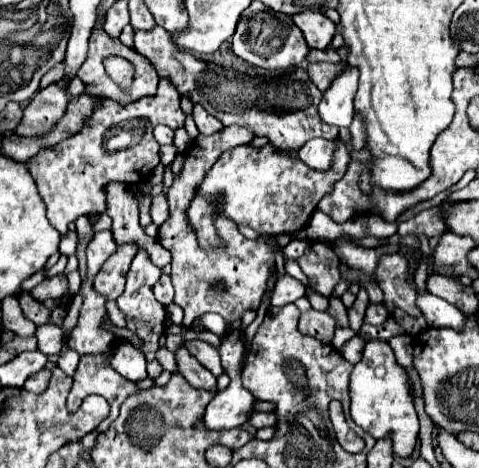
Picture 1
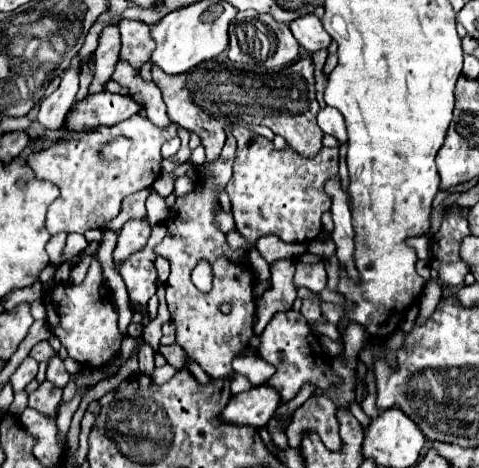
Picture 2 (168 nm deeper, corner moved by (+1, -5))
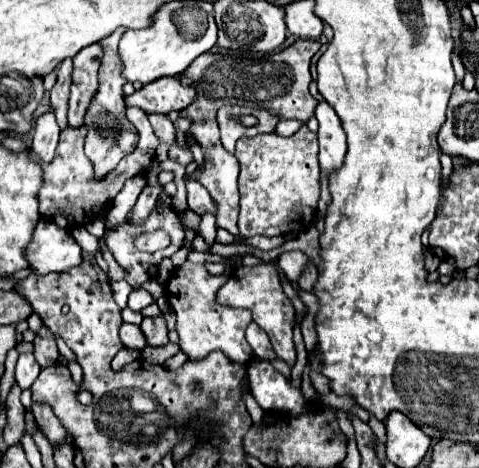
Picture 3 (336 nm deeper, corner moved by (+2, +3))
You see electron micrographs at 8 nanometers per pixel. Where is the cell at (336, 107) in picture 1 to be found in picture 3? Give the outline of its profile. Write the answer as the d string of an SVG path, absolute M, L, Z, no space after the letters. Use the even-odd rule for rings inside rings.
M319 102L315 116L319 120L319 166L325 176L331 176L331 172L343 162L347 136L343 136L341 120L327 102Z

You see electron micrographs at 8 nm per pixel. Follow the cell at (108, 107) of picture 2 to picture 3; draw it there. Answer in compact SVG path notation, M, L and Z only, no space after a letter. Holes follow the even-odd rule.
M179 76L173 78L159 78L151 84L145 84L141 90L133 92L131 96L125 96L125 106L135 106L151 112L163 112L169 114L171 110L181 110L195 98L195 88L183 86L179 82Z

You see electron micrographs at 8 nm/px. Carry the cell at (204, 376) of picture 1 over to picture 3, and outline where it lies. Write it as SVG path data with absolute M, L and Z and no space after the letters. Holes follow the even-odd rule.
M159 314L155 318L143 318L141 330L143 330L149 346L165 346L169 342L165 314Z

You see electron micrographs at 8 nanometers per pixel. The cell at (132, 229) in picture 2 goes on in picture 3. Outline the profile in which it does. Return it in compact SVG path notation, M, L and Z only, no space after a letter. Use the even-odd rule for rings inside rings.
M145 186L143 188L137 204L133 206L133 210L129 214L131 224L143 224L143 220L147 220L147 216L151 214L151 210L157 204L157 194L159 194L159 188L155 188L155 186Z

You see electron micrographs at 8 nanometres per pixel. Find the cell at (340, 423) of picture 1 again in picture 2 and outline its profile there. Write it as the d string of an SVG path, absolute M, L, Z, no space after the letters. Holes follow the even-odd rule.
M326 396L308 398L292 416L290 426L286 428L290 448L300 448L304 434L316 432L328 450L340 448L336 406Z

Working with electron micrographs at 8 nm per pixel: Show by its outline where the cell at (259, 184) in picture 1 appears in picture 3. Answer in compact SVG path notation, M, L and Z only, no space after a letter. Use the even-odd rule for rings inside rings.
M301 126L293 136L257 134L237 140L235 158L239 160L239 232L241 236L283 236L289 232L303 232L315 222L317 202L321 194L319 186L319 142L315 134Z

